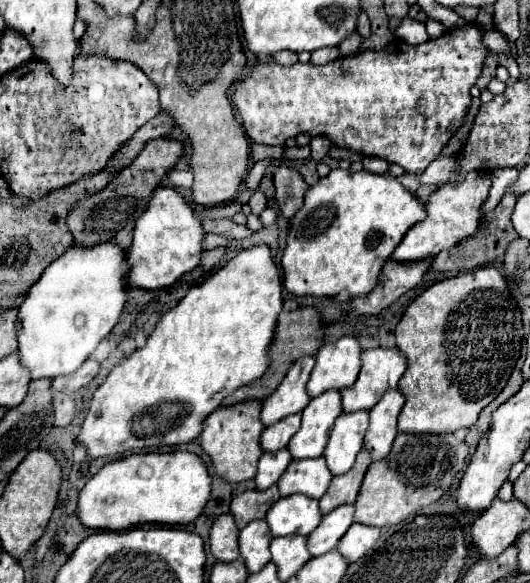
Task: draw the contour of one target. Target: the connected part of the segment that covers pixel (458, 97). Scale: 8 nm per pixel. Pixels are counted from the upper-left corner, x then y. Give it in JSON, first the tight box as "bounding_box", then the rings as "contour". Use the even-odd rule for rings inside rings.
{"bounding_box":[232,23,488,175],"contour":[[[468,23],[460,27],[460,33],[458,29],[448,29],[442,37],[420,45],[408,45],[402,39],[394,39],[384,51],[364,51],[328,65],[296,63],[282,67],[276,61],[258,63],[248,79],[234,85],[232,101],[244,121],[246,135],[254,143],[284,145],[286,139],[308,131],[312,137],[326,135],[340,147],[348,147],[368,157],[382,157],[390,163],[402,165],[406,173],[420,175],[442,153],[450,137],[464,123],[466,111],[472,103],[470,89],[476,85],[488,55],[482,35],[482,27]]]}

